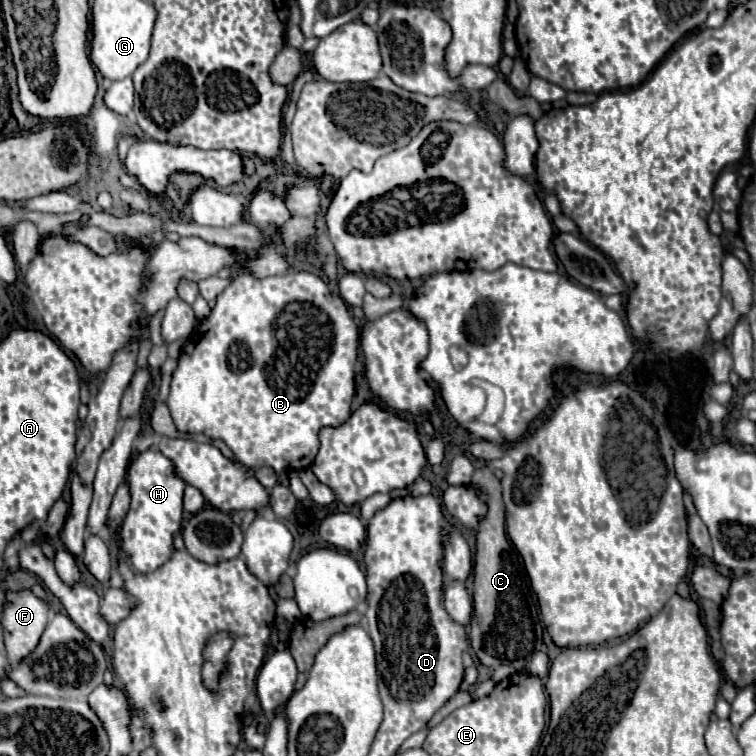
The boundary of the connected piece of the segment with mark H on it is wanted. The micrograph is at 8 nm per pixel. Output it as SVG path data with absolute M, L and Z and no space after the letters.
M152 447L138 453L130 465L136 465L136 477L128 477L132 501L118 533L118 541L124 553L130 557L134 569L138 569L140 573L150 573L158 569L172 553L172 537L180 531L182 523L184 481L174 475L172 461Z

